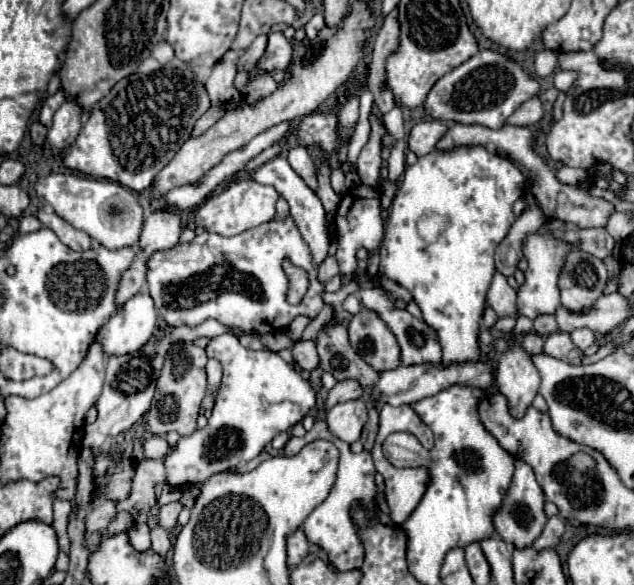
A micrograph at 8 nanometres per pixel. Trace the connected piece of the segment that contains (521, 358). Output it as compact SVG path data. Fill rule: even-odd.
M523 349L501 353L497 363L497 387L509 401L509 413L517 419L525 415L539 391L539 373Z

